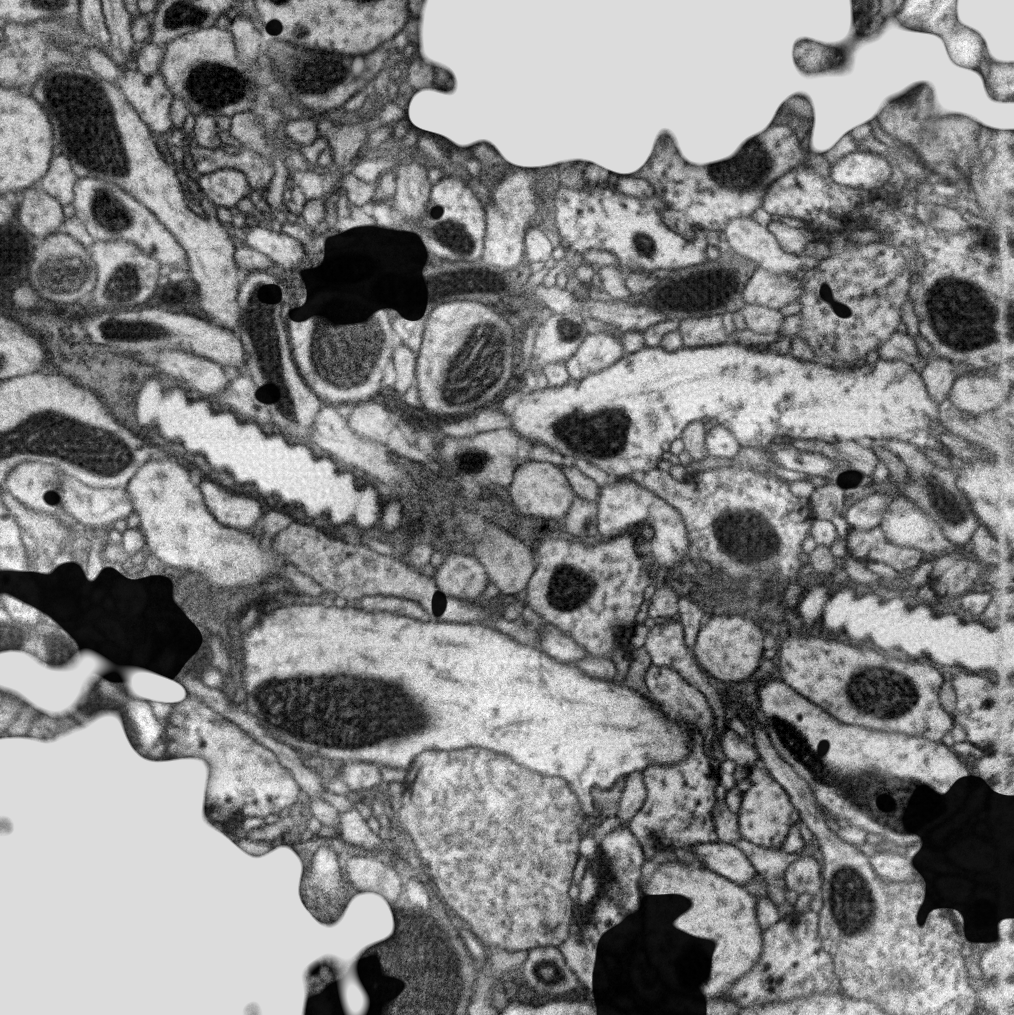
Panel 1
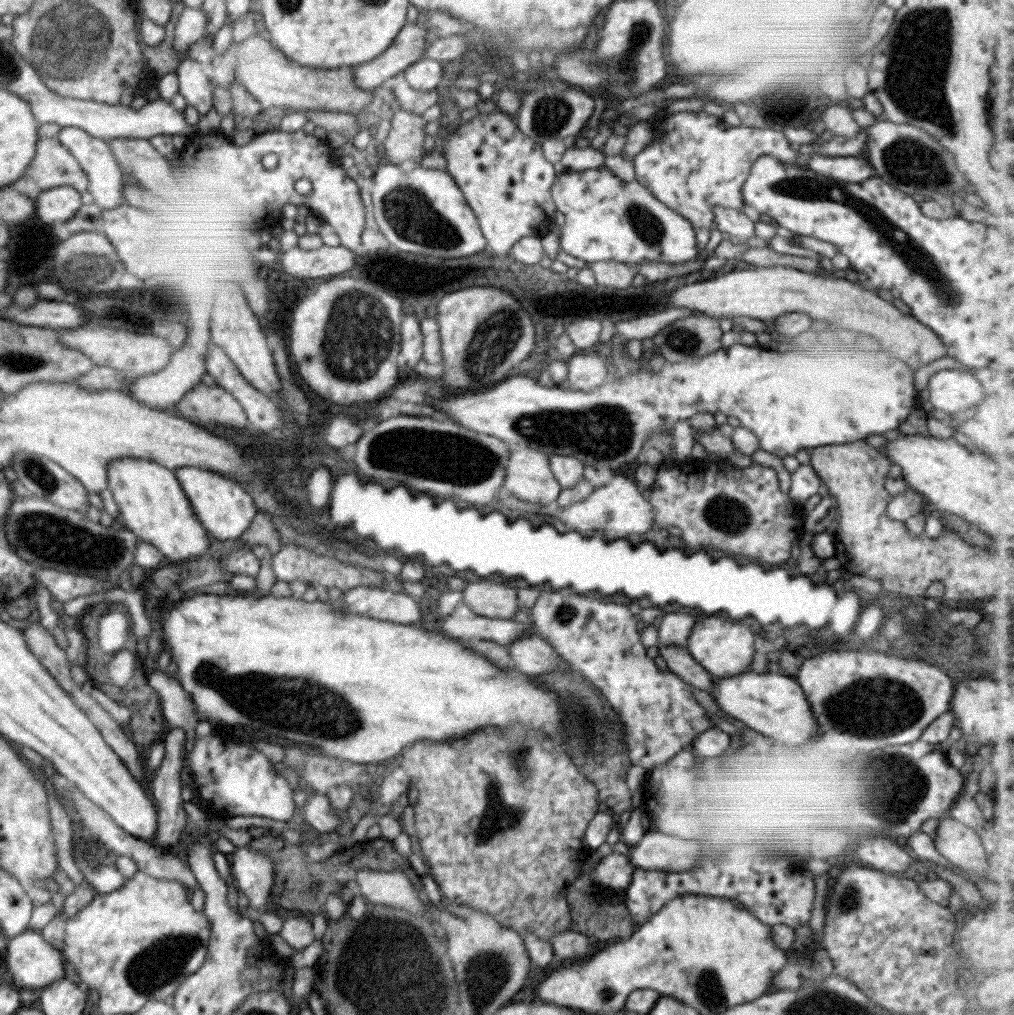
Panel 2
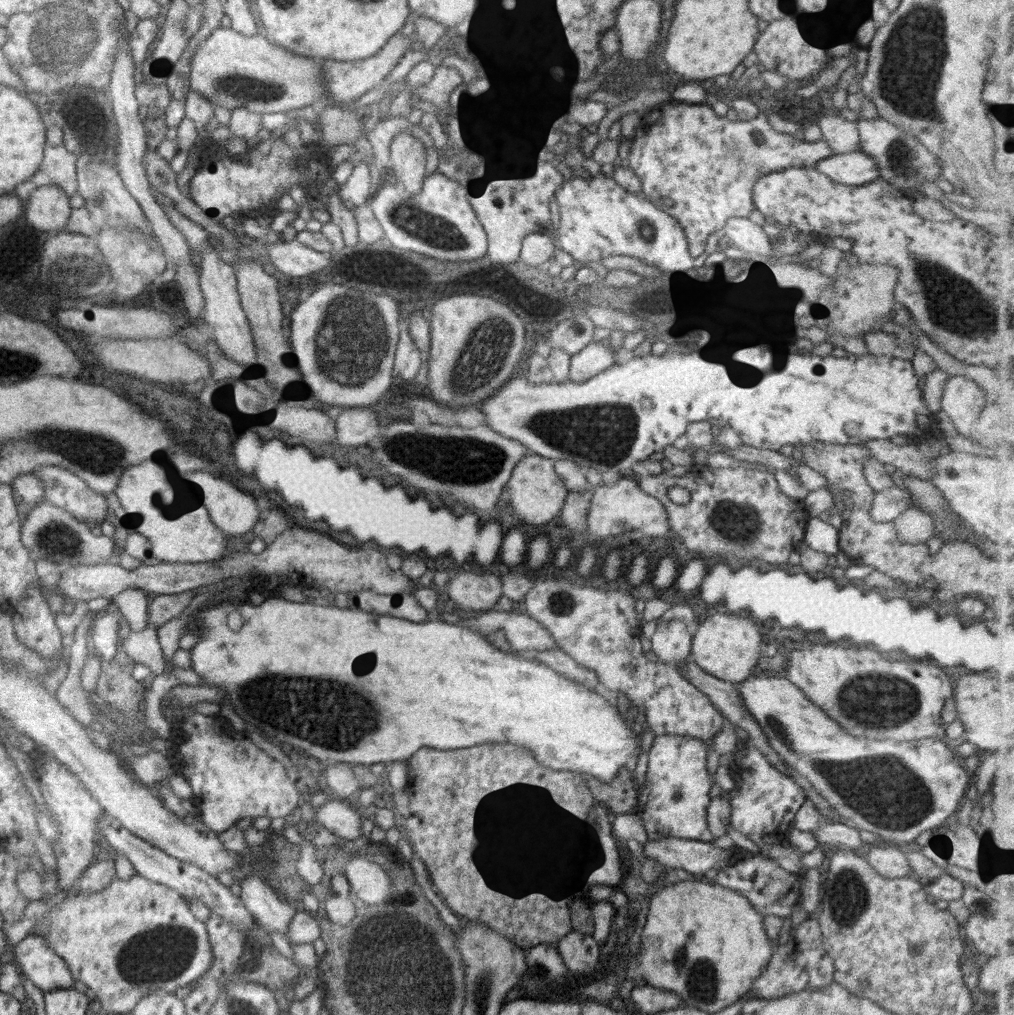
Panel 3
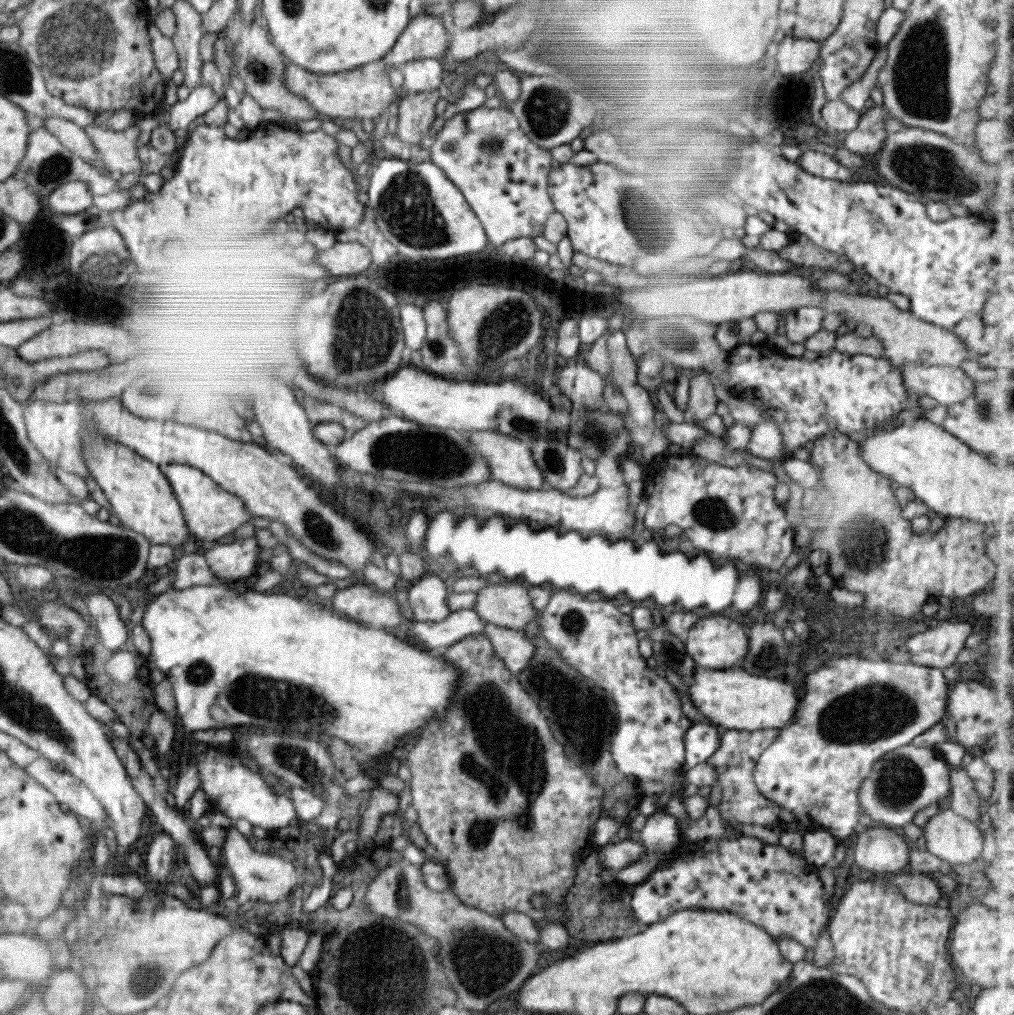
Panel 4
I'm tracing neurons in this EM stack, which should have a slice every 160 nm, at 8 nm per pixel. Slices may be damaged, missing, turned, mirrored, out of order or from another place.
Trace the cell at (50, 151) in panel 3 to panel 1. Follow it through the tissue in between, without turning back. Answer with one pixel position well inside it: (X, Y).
(59, 182)

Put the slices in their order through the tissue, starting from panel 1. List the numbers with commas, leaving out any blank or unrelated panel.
1, 3, 2, 4

